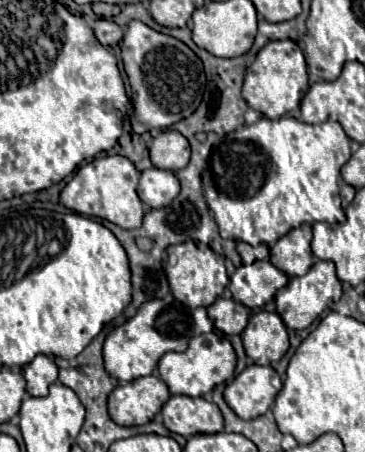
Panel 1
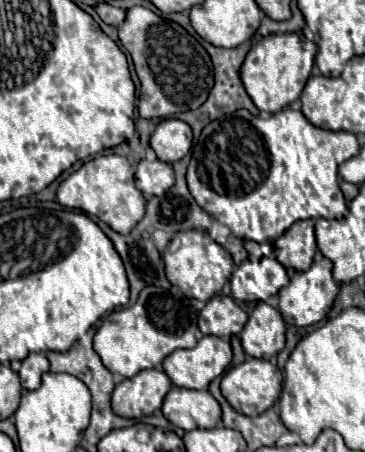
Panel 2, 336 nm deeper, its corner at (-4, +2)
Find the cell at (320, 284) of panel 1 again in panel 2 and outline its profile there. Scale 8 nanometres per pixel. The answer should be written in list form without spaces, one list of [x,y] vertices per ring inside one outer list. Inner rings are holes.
[[[318,253],[308,271],[294,273],[290,283],[284,289],[280,289],[278,309],[284,317],[284,321],[290,319],[294,325],[306,327],[306,325],[314,325],[314,323],[322,321],[330,313],[336,295],[338,295],[338,283],[332,279],[332,261]]]

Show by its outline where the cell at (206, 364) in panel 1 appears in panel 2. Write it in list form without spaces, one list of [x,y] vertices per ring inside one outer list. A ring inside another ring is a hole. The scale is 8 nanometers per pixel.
[[[206,335],[194,349],[170,353],[162,367],[170,381],[186,389],[208,389],[210,381],[220,377],[232,361],[232,347],[226,339]]]

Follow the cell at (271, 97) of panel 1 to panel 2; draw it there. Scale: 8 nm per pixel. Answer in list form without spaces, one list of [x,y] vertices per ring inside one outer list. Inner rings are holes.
[[[272,33],[252,47],[240,67],[240,79],[254,105],[264,113],[278,113],[296,101],[310,77],[317,45],[300,33]]]

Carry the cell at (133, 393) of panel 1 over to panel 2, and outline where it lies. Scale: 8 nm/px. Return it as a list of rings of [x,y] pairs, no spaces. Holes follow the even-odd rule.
[[[162,369],[140,371],[132,379],[124,379],[112,393],[112,411],[120,417],[140,419],[162,407],[172,383]]]

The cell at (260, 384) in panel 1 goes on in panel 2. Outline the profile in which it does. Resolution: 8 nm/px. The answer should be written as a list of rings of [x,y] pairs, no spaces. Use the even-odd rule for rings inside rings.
[[[246,359],[242,361],[240,365],[228,369],[228,373],[222,375],[222,395],[226,397],[228,395],[228,403],[238,411],[249,417],[256,417],[260,413],[264,413],[266,409],[270,409],[276,399],[280,397],[280,391],[282,391],[282,373],[276,365],[272,365],[270,361],[266,359]]]

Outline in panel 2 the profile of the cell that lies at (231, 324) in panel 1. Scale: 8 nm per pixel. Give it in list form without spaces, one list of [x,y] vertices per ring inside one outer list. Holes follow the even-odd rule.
[[[214,295],[198,315],[198,327],[204,335],[230,337],[246,325],[246,311],[228,295]]]

